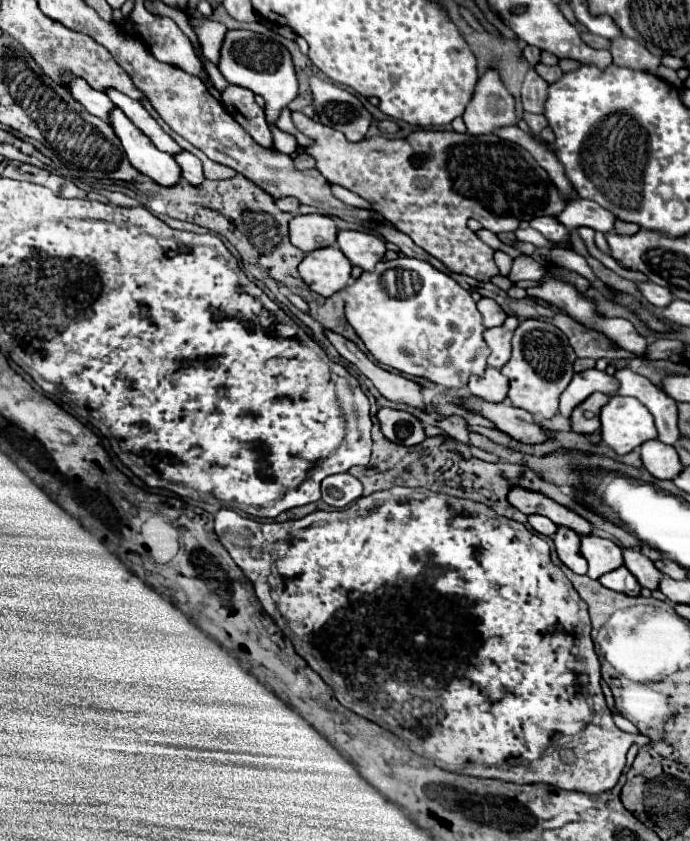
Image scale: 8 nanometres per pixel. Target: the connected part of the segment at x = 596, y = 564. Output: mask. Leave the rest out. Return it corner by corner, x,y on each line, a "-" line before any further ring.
593,535
581,537
581,553
589,563
587,577
591,579
599,579
601,575
611,573
623,565
621,549
609,539
601,539

